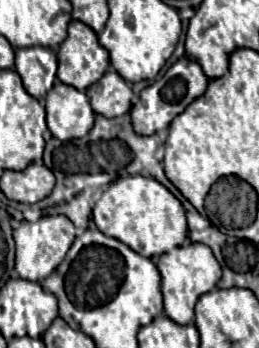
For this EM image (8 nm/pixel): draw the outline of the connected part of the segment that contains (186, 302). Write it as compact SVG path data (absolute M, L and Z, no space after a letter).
M186 244L178 246L172 252L162 254L156 260L156 268L160 272L160 288L162 296L166 296L164 314L174 320L176 324L192 324L194 322L194 304L198 298L216 288L218 280L222 278L222 268L214 258L212 250L206 244Z

